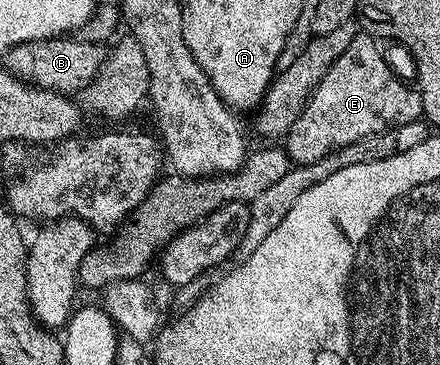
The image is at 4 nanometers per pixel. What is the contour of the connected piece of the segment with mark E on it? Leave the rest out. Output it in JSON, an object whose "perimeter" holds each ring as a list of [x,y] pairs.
{"perimeter":[[[359,31],[355,39],[351,39],[351,47],[331,63],[331,71],[323,75],[319,87],[311,95],[311,99],[305,105],[305,110],[295,119],[291,131],[283,139],[283,148],[289,155],[293,165],[306,165],[315,163],[315,159],[323,159],[323,155],[333,153],[339,147],[347,147],[364,137],[370,137],[373,133],[383,133],[394,123],[403,121],[420,121],[423,114],[421,111],[421,94],[412,84],[404,85],[393,74],[391,66],[385,62],[381,49],[370,34]]]}

